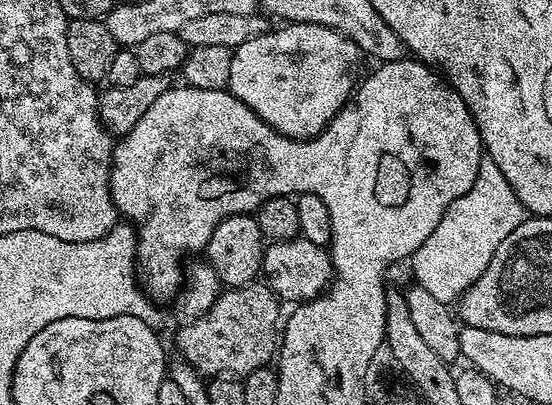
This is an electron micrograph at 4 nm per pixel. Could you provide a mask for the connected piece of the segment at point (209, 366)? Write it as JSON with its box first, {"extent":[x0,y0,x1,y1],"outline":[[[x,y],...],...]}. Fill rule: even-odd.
{"extent":[178,282,280,378],"outline":[[[264,282],[222,291],[211,310],[192,317],[178,330],[180,359],[206,378],[244,378],[251,370],[266,367],[279,352],[280,307],[277,296]]]}

